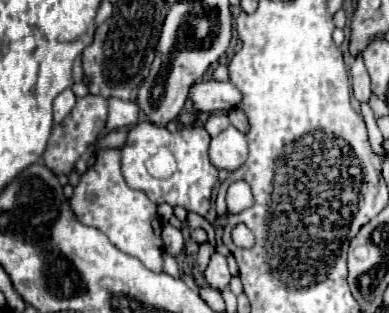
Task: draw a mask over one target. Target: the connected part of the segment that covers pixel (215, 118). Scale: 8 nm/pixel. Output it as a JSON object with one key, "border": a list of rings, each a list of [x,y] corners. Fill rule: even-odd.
{"border":[[[211,114],[207,118],[207,122],[203,124],[203,128],[209,132],[209,136],[217,136],[219,132],[223,132],[229,126],[227,114]]]}

